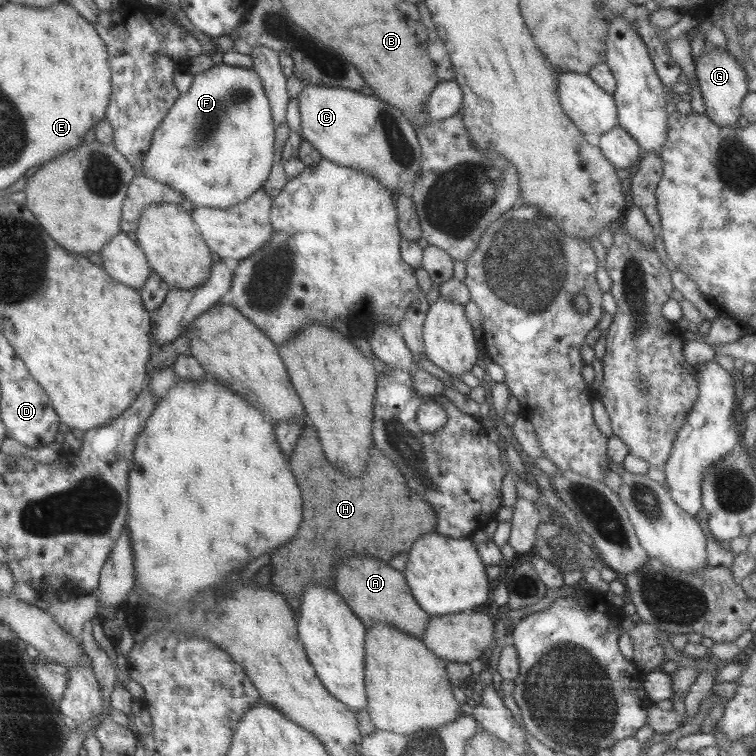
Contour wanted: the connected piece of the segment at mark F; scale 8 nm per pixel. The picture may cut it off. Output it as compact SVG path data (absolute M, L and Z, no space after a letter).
M221 62L219 65L214 65L212 68L205 70L203 73L194 75L189 90L179 94L163 116L163 120L159 122L159 126L153 130L151 145L146 156L141 160L141 175L157 179L163 183L167 183L171 189L175 189L183 194L183 200L192 202L195 207L213 207L227 208L231 205L243 202L247 197L251 196L257 189L262 188L262 184L269 176L271 164L273 160L273 129L276 126L271 119L271 111L269 111L269 101L263 91L261 80L253 70L247 68L239 68L239 66L227 66Z

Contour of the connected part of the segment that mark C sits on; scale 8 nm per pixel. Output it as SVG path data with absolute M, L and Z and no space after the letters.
M323 85L304 86L296 98L299 102L301 138L311 144L321 157L337 165L365 171L373 175L379 183L383 184L383 187L387 187L391 192L394 192L397 187L404 193L409 192L421 165L420 145L416 138L415 128L403 118L403 113L399 109L373 95Z

